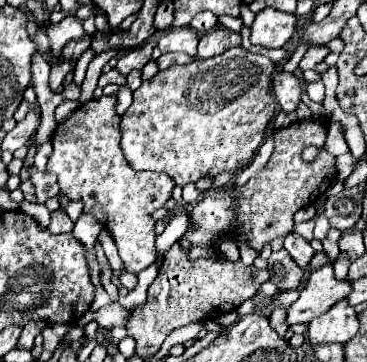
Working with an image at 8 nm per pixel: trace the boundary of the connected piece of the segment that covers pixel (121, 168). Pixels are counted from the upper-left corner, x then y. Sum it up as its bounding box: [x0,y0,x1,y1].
[47,95,175,273]

